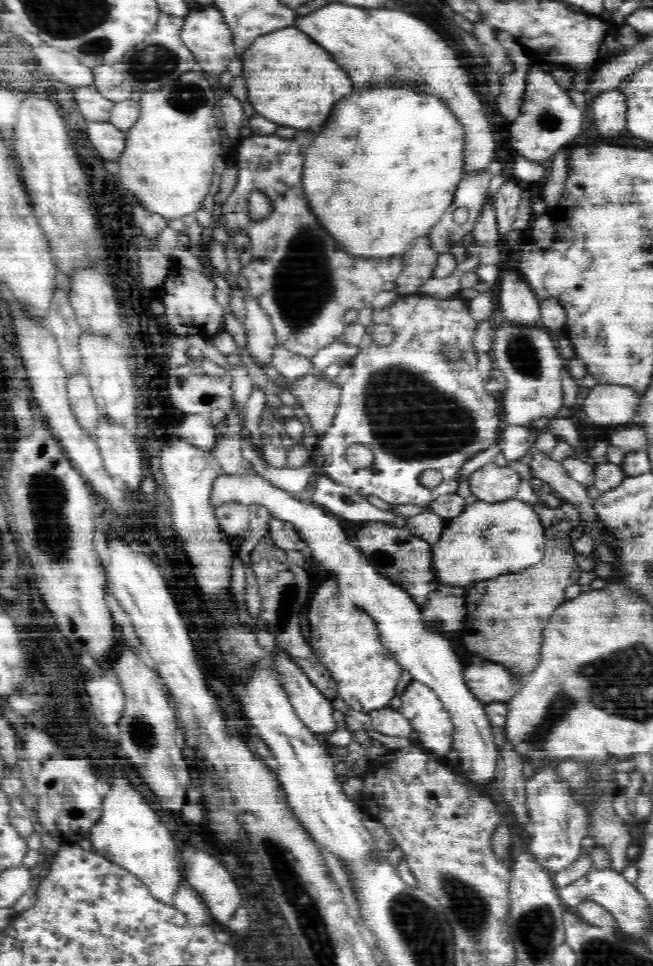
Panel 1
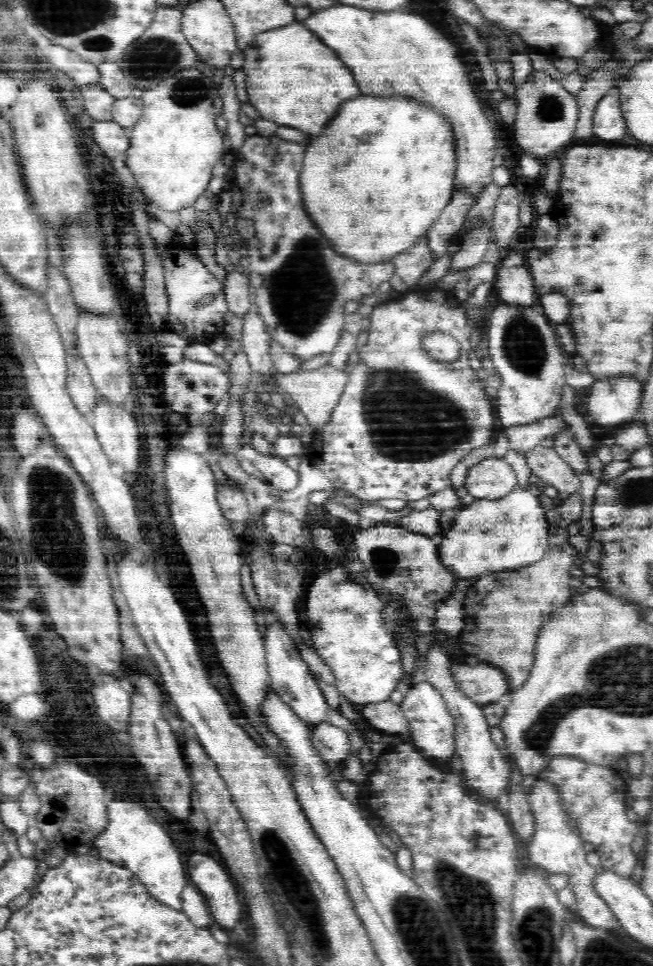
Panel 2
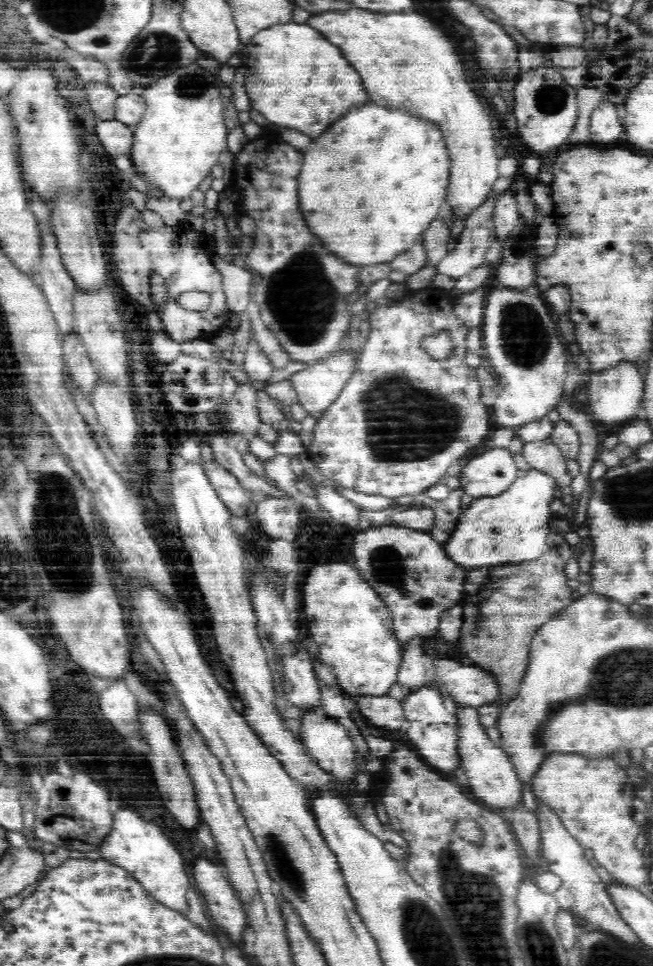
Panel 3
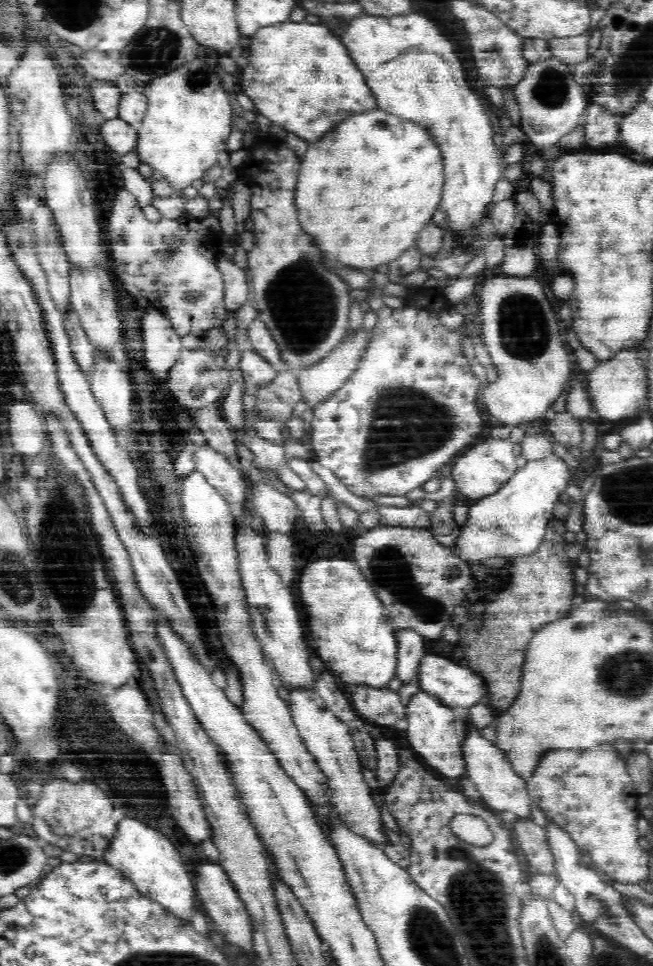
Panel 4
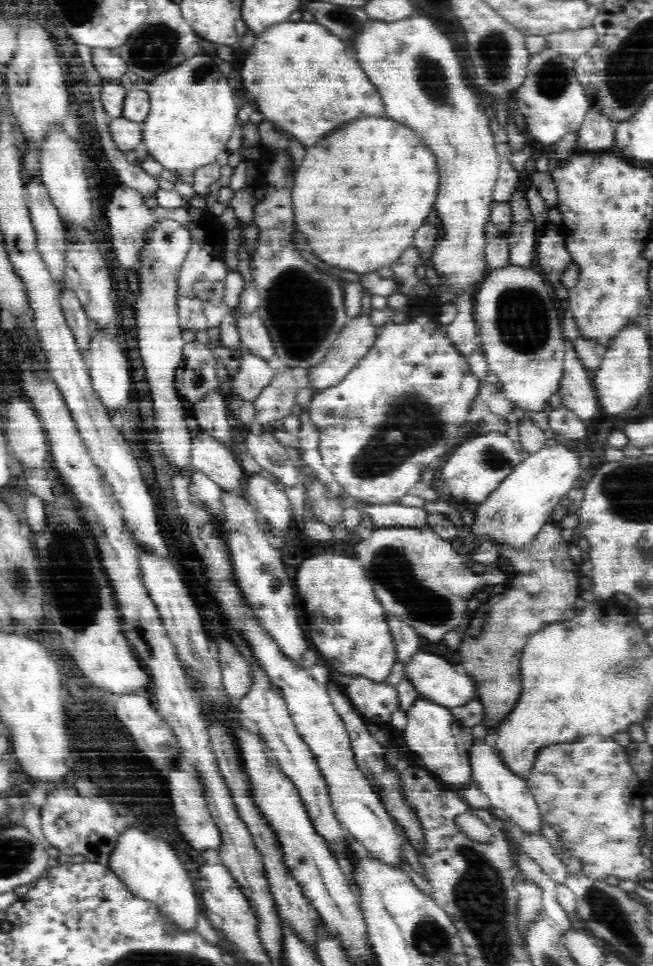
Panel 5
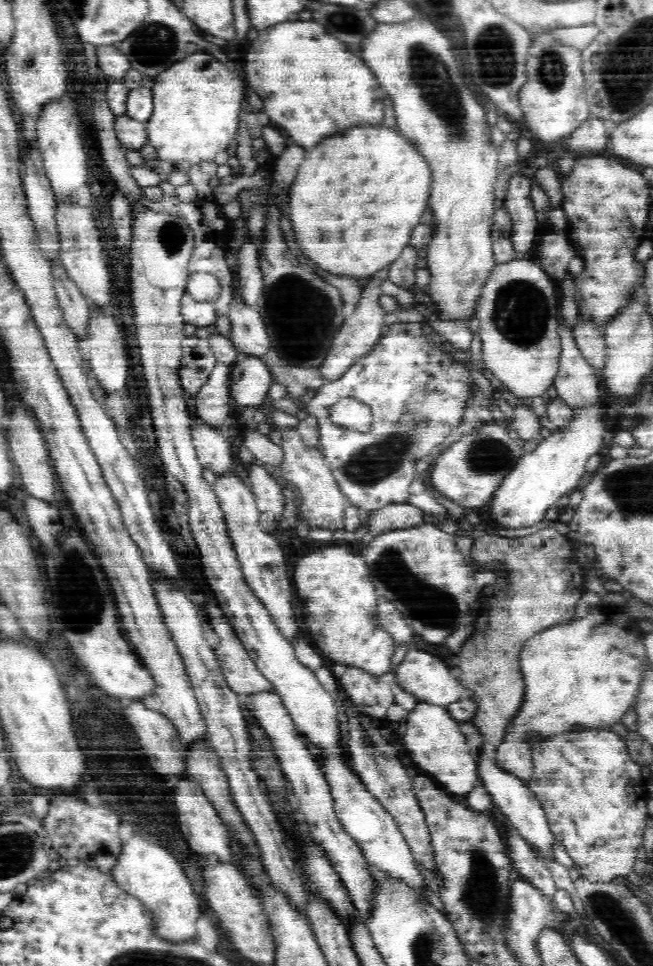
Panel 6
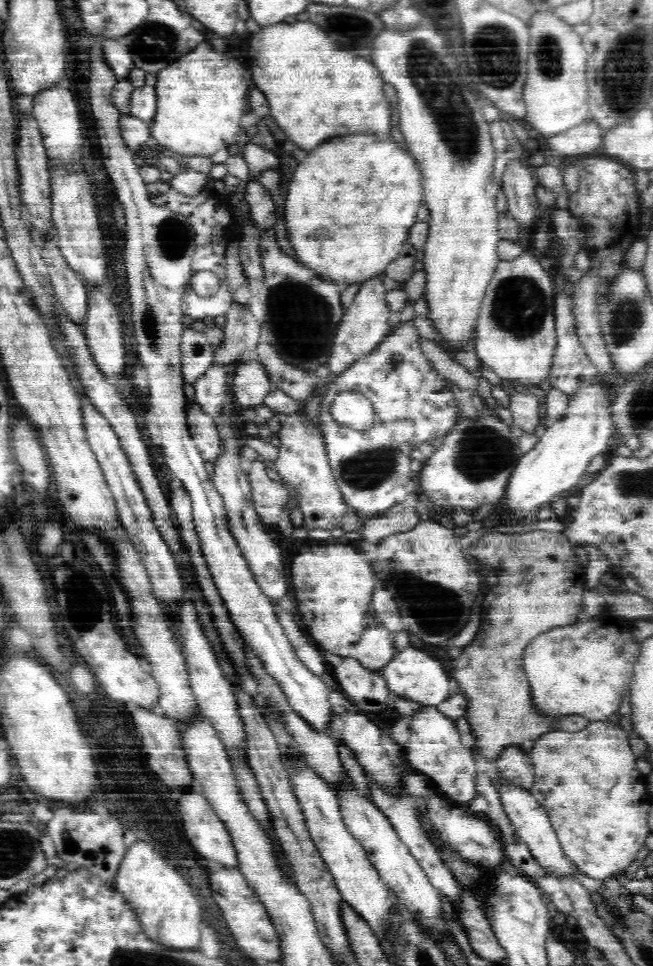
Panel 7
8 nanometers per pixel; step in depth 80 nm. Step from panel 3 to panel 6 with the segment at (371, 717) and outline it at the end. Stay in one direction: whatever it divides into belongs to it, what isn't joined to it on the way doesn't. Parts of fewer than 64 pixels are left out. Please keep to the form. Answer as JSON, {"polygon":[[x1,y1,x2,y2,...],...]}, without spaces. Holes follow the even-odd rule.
{"polygon":[[348,665,347,667,337,681,348,695,346,699,352,702,353,709,378,719,386,716,388,709,395,704,390,684,386,684,382,676,376,676,356,665]]}

